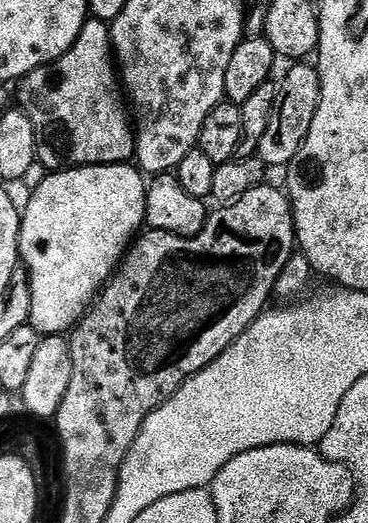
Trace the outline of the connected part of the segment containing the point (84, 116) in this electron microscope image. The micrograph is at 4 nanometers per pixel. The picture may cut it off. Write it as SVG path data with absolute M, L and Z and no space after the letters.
M93 16L87 17L84 28L80 28L80 36L76 36L76 44L72 44L72 48L68 52L64 52L64 56L60 56L54 62L48 63L46 66L36 68L32 73L27 74L25 78L17 83L18 102L17 105L26 111L26 115L32 120L32 128L36 132L36 144L38 145L37 161L42 162L50 172L57 172L63 168L75 166L117 166L126 164L134 158L134 131L131 115L128 113L127 103L124 101L124 90L120 85L120 74L116 69L114 51L110 45L110 27L105 22L101 22L99 18Z

